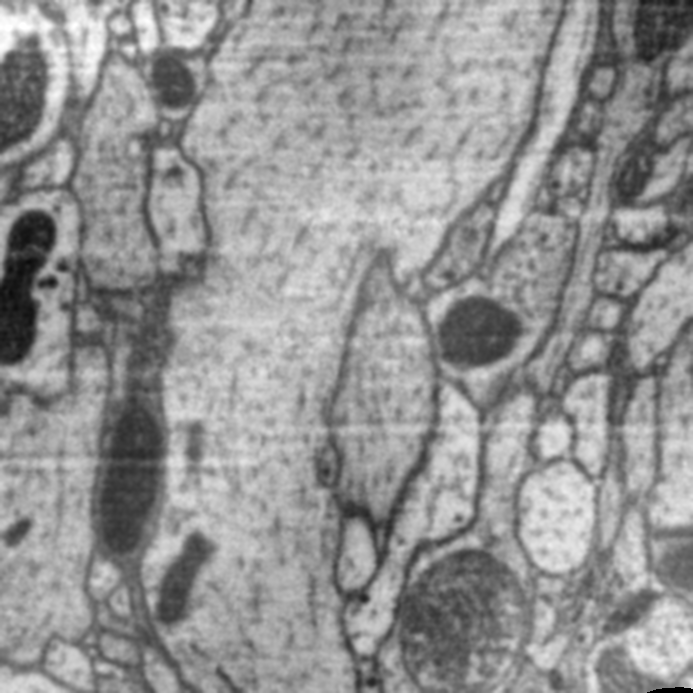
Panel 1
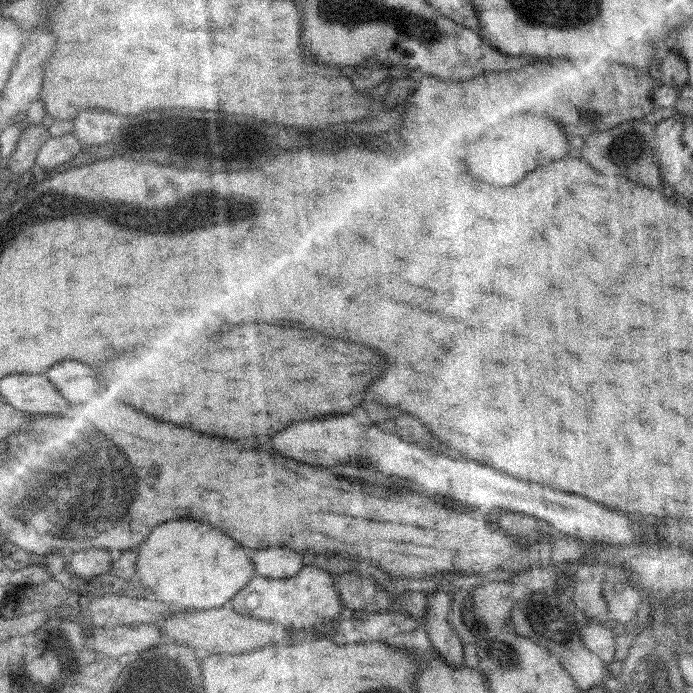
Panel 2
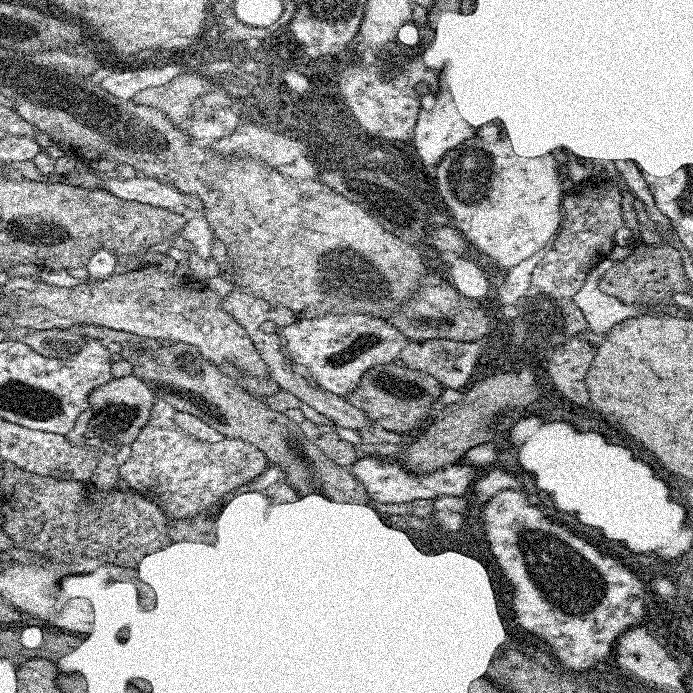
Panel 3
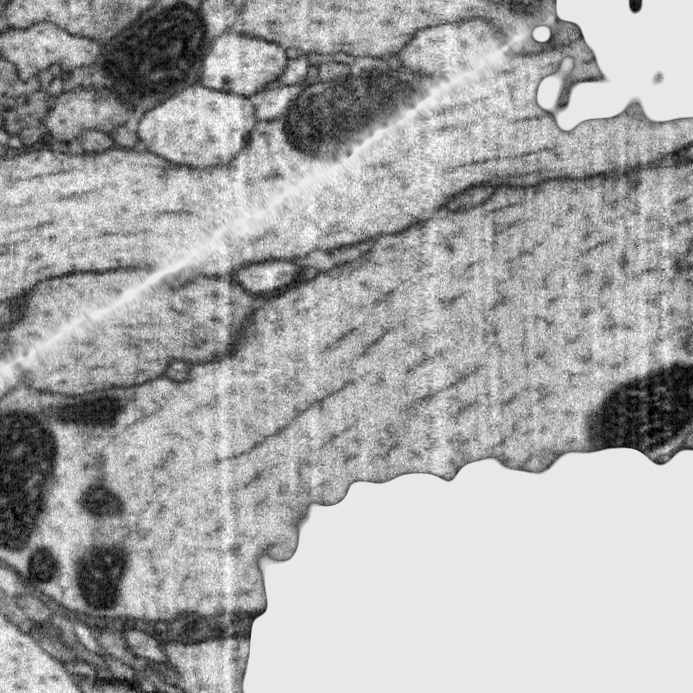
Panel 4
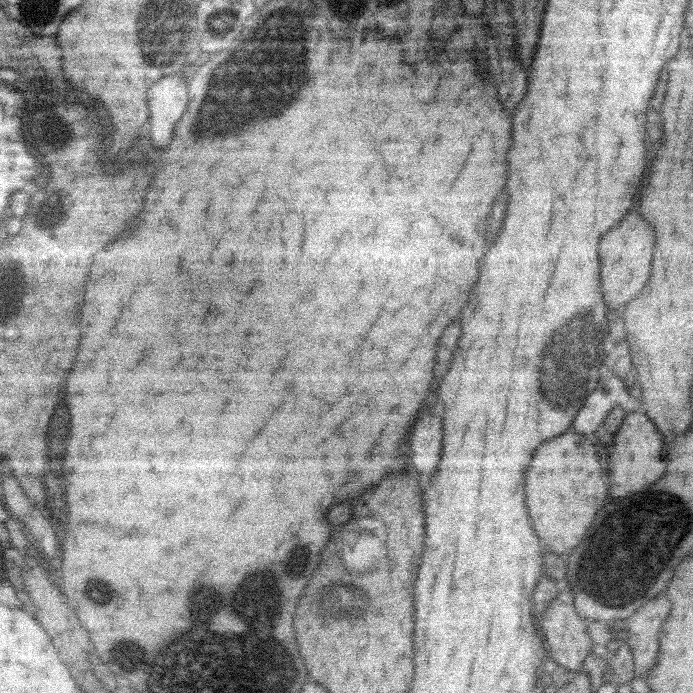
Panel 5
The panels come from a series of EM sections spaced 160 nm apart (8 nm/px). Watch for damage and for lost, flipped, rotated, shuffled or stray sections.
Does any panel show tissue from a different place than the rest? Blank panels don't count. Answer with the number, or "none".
3

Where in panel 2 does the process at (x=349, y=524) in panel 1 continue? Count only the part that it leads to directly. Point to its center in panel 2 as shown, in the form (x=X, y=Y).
(x=76, y=383)

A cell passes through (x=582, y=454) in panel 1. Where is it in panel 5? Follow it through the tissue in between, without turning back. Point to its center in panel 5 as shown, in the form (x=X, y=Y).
(x=639, y=457)

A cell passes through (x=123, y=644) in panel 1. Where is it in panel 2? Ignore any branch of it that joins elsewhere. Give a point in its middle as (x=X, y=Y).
(x=30, y=140)

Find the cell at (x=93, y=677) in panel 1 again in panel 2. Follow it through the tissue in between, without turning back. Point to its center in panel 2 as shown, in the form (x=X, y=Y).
(x=25, y=83)

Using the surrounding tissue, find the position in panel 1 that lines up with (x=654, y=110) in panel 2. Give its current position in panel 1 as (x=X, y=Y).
(x=141, y=43)

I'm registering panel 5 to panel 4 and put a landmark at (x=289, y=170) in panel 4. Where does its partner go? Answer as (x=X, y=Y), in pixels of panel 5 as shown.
(x=521, y=409)

